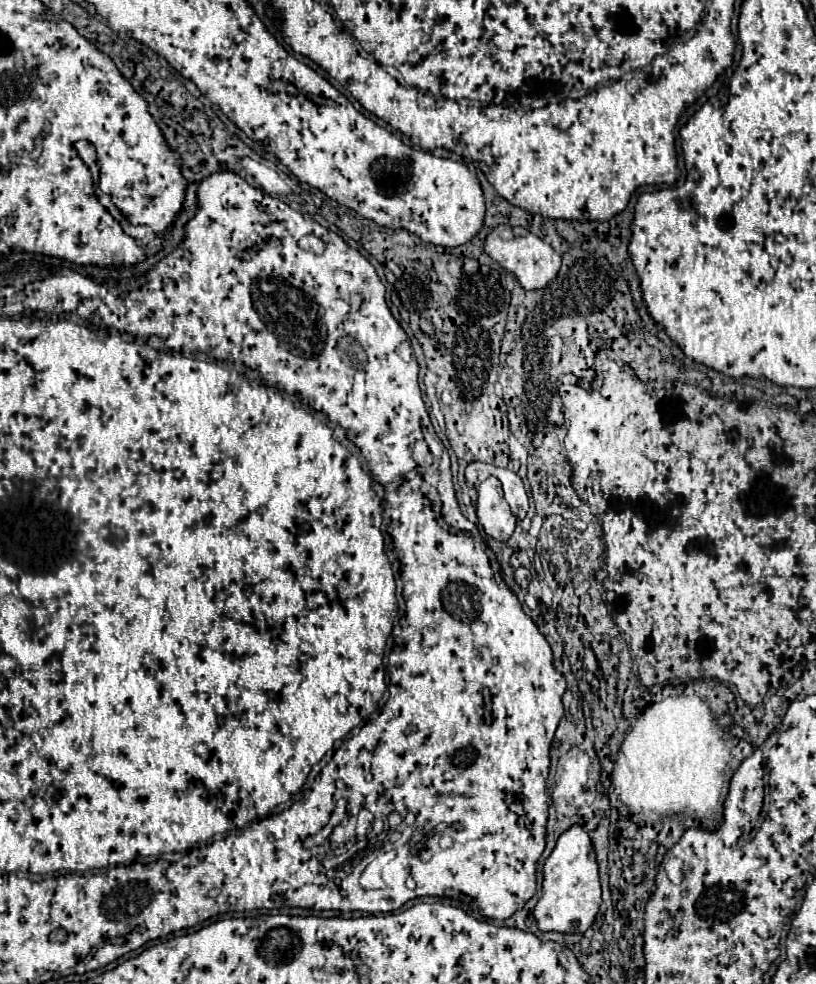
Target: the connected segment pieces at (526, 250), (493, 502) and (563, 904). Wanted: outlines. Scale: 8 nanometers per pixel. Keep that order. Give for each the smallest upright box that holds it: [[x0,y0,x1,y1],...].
[[485,224,561,290],[477,476,515,540],[533,826,601,932]]

